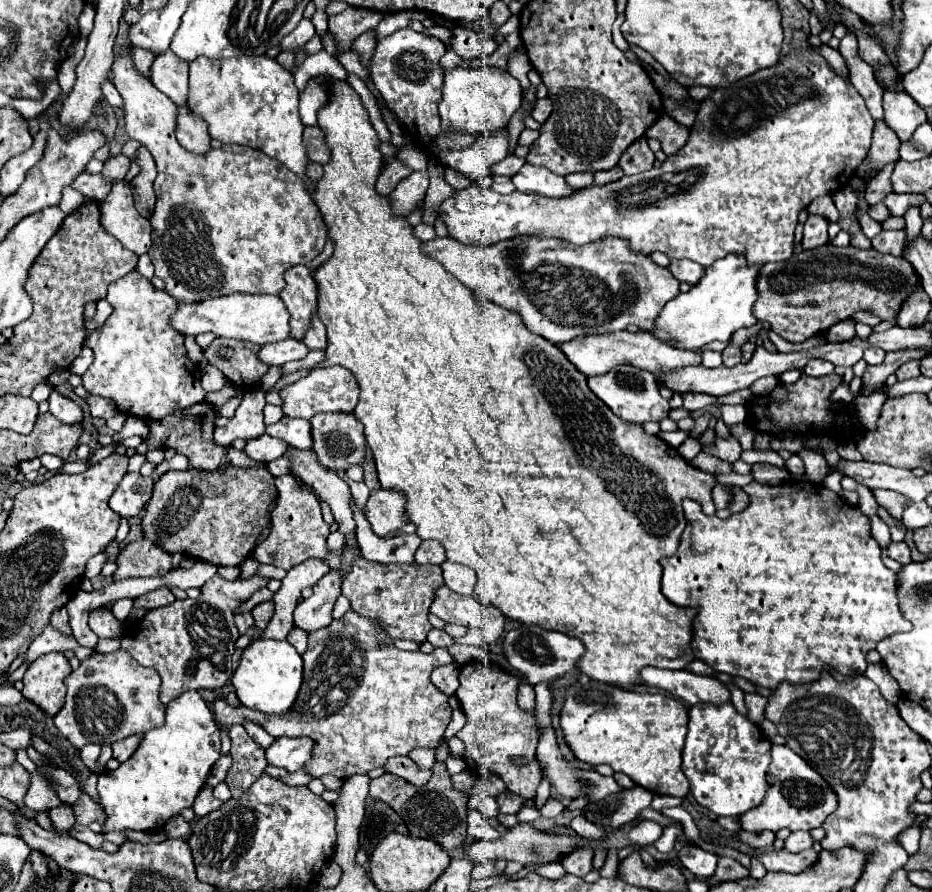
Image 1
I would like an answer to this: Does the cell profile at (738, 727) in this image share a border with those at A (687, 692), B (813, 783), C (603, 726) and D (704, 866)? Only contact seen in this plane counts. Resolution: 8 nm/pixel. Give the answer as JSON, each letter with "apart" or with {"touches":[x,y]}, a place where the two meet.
{"A":{"touches":[711,703]},"B":{"touches":[767,782]},"C":{"touches":[682,752]},"D":"apart"}

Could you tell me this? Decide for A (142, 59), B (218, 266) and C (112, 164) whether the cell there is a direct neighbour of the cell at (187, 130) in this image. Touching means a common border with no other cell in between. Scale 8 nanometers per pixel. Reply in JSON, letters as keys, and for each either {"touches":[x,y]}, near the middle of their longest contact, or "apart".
{"A":"apart","B":{"touches":[183,145]},"C":"apart"}

